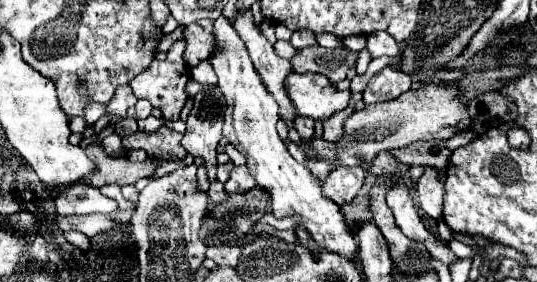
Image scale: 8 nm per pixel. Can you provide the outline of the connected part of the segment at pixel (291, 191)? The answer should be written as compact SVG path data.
M220 16L214 22L216 36L216 50L212 50L212 56L208 62L212 64L216 76L218 76L218 88L222 90L226 98L226 114L224 114L224 130L222 134L230 140L230 144L246 158L246 166L254 180L270 192L270 206L272 214L278 220L284 218L298 218L298 224L314 238L314 242L330 252L340 254L348 262L360 264L358 260L358 244L356 236L346 224L346 218L336 202L324 196L322 184L318 180L312 180L308 174L308 168L304 164L298 164L282 138L278 136L276 122L278 122L278 104L272 98L272 94L264 88L258 72L252 66L252 60L248 56L246 44L240 40L234 26Z

